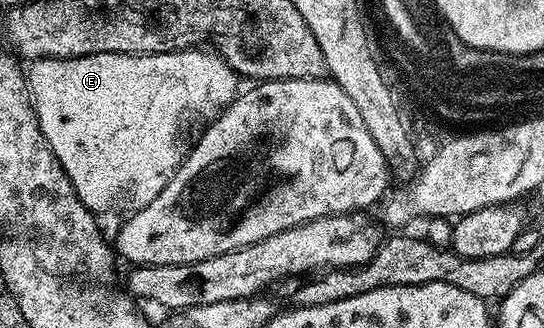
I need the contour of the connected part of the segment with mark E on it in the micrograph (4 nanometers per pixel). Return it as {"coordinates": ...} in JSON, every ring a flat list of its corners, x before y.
{"coordinates":[[194,47,191,49,173,51,167,54,135,54,135,53,95,53,85,57,43,57,39,60,32,60,29,72,26,74,31,103,35,107,35,114,39,120,41,131,49,143,55,158,61,163,61,167,69,175,81,203,96,215,107,213,110,209,127,209,126,211,139,210,146,207,157,195,160,195,162,188,173,178,174,173,182,164,185,156,183,147,183,120,186,117,207,117,216,118,220,112,235,100,241,89,241,77,234,72,226,59,215,51,206,53,206,48]]}

